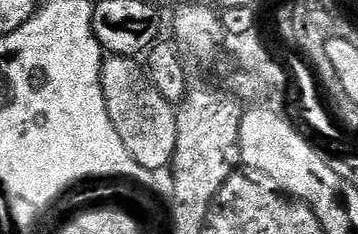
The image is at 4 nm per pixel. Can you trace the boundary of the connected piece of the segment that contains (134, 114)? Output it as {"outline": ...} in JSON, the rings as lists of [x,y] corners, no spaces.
{"outline":[[[110,56],[101,67],[101,86],[105,92],[107,115],[111,115],[111,123],[115,123],[115,131],[119,131],[119,139],[123,139],[135,163],[139,163],[139,167],[147,167],[154,171],[168,170],[173,164],[175,155],[179,113],[175,105],[165,99],[156,89],[146,66],[140,60],[131,57]]]}

